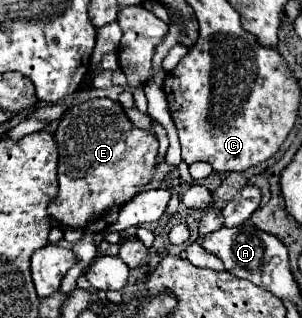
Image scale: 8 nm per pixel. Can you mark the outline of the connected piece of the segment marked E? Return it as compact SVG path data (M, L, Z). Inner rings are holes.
M95 97L67 109L57 121L53 137L59 149L59 191L57 197L49 201L47 213L61 227L87 229L113 205L131 201L155 177L157 137L151 131L137 129L127 119L123 107L107 97Z

